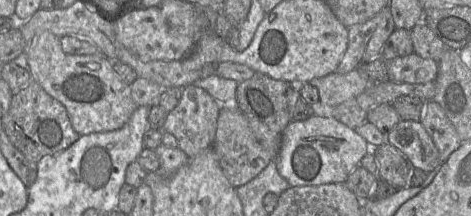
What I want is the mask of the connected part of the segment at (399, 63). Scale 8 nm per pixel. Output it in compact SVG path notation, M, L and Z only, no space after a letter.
M412 53L389 61L388 81L397 83L428 83L435 81L438 63Z

